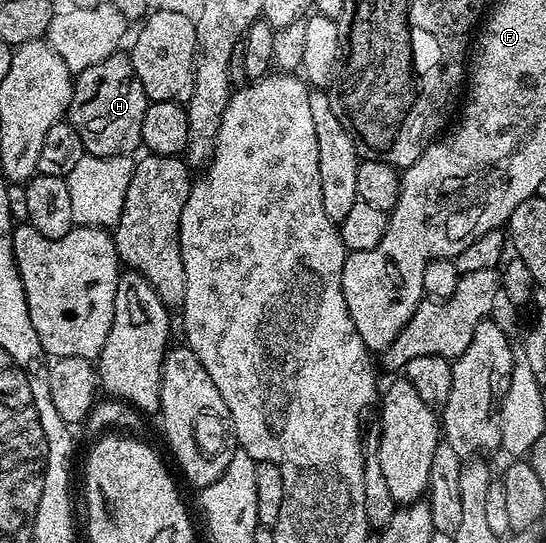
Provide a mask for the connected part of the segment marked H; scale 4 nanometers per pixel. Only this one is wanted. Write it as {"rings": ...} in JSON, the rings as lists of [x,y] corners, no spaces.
{"rings":[[[116,52],[74,75],[66,117],[81,136],[86,153],[102,158],[134,155],[143,140],[141,120],[145,120],[148,105],[145,88],[141,88],[141,80],[133,72],[130,53]]]}

